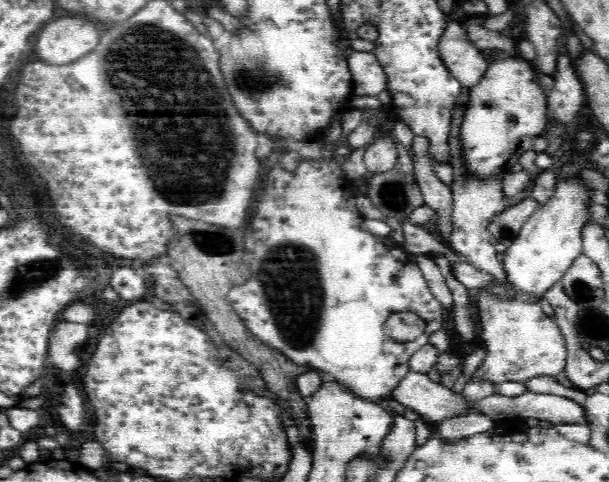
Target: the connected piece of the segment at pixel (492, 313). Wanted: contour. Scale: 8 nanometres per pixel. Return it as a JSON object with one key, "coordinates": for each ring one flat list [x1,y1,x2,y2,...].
{"coordinates":[[481,289,481,294,475,296,475,307,479,313,478,329,481,330,478,342,485,344,488,352,482,365,470,380,484,380,498,385,507,381,523,382,529,378,537,378,537,375,556,376,564,371,565,360,567,360,567,340,562,334,561,327,557,326,556,319,545,315,539,304,522,303,516,298,501,298]]}

